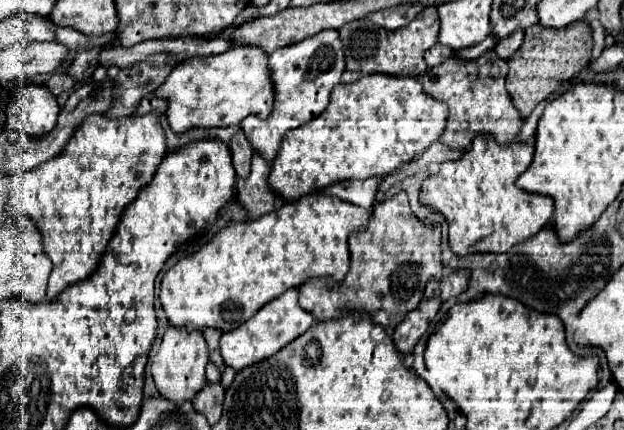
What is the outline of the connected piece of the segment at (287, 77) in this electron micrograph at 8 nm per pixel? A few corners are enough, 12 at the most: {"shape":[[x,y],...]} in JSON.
{"shape":[[339,31],[269,57],[275,109],[241,127],[273,161],[283,135],[323,113],[345,71]]}

